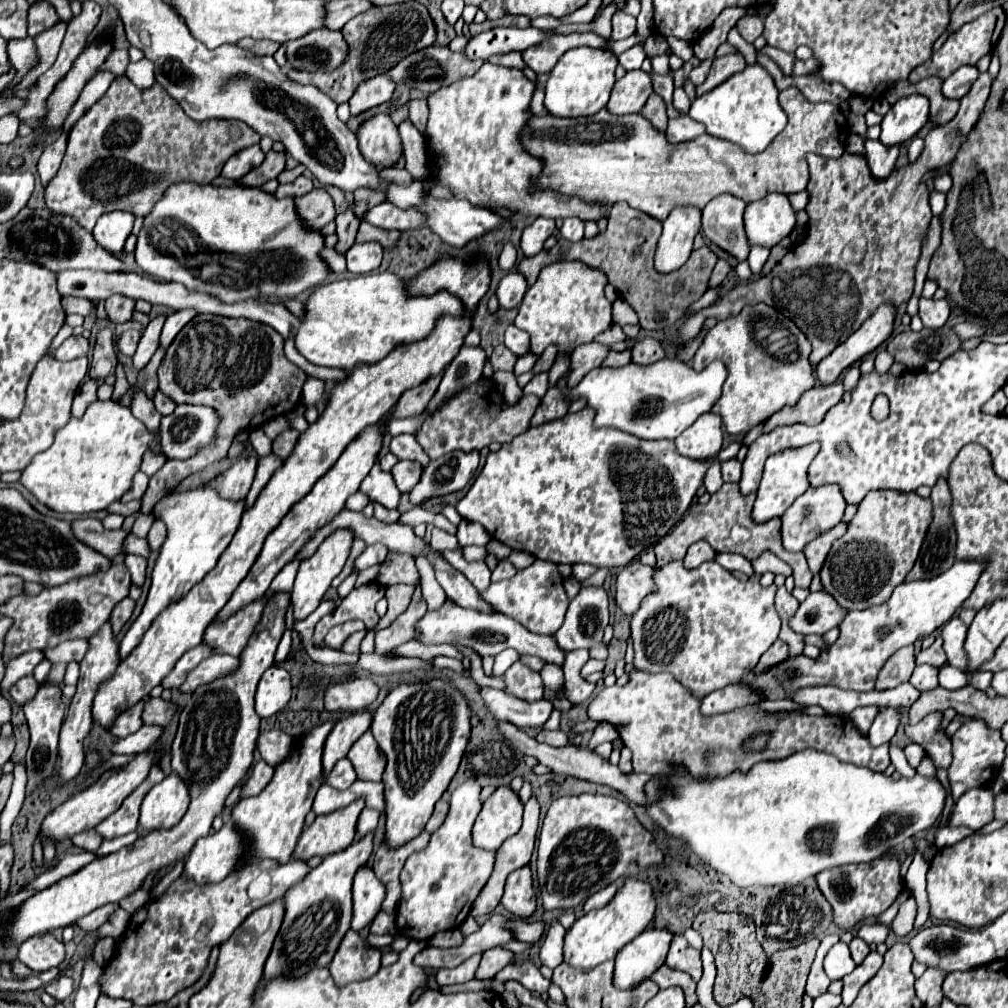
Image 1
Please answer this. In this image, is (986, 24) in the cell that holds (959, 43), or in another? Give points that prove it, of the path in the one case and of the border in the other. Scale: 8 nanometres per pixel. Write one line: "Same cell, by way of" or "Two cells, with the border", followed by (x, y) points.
Same cell, by way of (979, 34)

